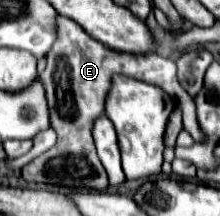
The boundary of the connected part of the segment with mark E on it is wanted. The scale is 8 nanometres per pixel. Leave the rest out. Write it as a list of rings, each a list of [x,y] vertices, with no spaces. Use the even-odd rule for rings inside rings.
[[[59,16],[57,18],[59,38],[47,54],[47,68],[41,74],[41,82],[45,86],[45,96],[49,104],[51,128],[57,132],[57,144],[47,150],[45,154],[31,160],[23,166],[21,176],[25,182],[35,184],[57,184],[67,186],[73,190],[107,190],[107,174],[103,164],[97,158],[95,144],[91,138],[91,126],[95,118],[105,114],[105,98],[111,88],[111,78],[115,74],[122,74],[154,84],[163,88],[167,94],[177,96],[177,102],[183,110],[183,128],[193,136],[193,140],[201,140],[203,134],[197,126],[195,118],[195,102],[193,98],[181,88],[175,76],[175,62],[171,58],[163,58],[159,54],[135,56],[135,54],[117,54],[103,46],[101,42],[93,40],[77,22]]]

